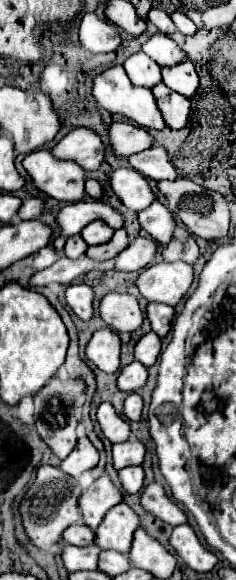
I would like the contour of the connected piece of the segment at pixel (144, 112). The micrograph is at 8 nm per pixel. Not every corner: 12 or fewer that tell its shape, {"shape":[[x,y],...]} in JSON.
{"shape":[[123,65],[93,77],[99,107],[145,129],[163,129],[151,89]]}

